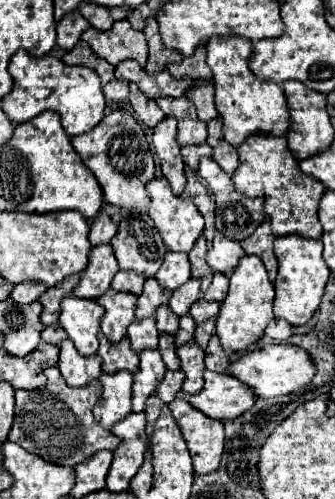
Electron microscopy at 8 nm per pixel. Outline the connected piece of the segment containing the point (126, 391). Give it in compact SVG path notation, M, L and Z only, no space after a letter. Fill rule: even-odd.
M118 370L116 374L100 374L102 396L94 406L94 418L104 428L112 428L118 420L132 412L130 394L132 394L132 372Z

